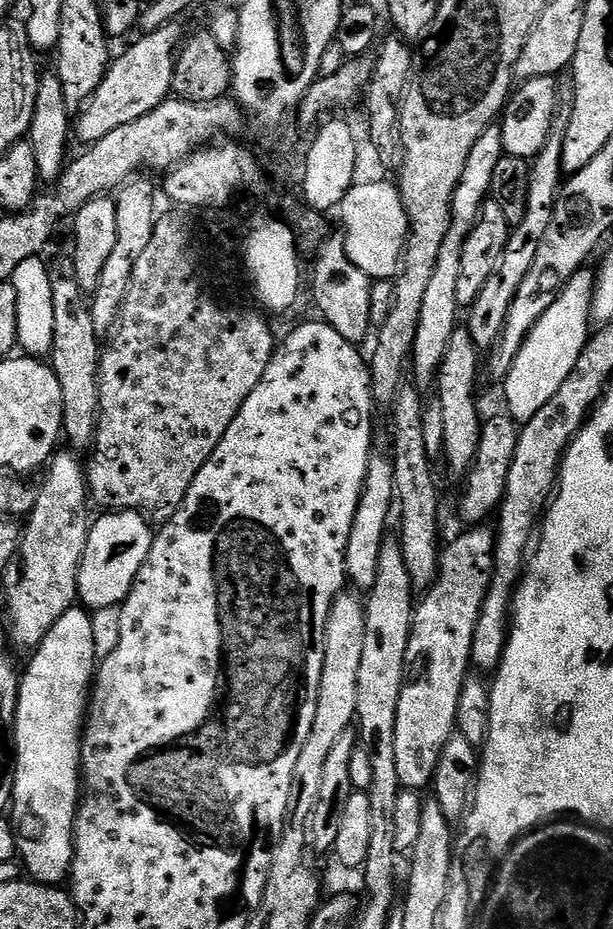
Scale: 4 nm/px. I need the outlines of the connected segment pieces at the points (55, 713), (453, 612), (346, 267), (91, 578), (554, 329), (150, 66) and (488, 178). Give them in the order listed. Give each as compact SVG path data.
M73 606L50 626L46 638L31 653L32 661L28 669L23 669L20 677L20 693L18 694L18 706L16 707L16 723L14 725L14 767L16 777L12 787L12 803L10 805L10 819L12 827L16 830L16 851L22 861L22 868L35 883L49 886L60 886L71 877L73 850L76 848L76 811L80 808L80 797L82 795L82 777L80 775L80 741L84 731L84 722L90 699L90 689L94 683L94 677L98 667L98 657L94 650L94 626L92 617L83 607Z
M472 526L461 536L443 545L440 569L436 581L419 597L412 614L412 633L404 663L404 685L398 698L398 722L394 726L394 755L398 765L398 782L404 790L424 790L436 779L438 758L446 742L456 732L459 698L464 681L470 675L472 662L472 639L482 614L484 599L492 581L496 561L496 533L488 526Z
M329 235L320 245L315 255L316 269L312 272L312 296L324 323L334 326L342 338L361 342L368 336L368 328L373 327L371 292L374 280L363 273L347 256L344 237Z
M108 510L91 521L86 538L86 550L80 559L76 591L78 600L85 609L115 608L124 603L130 594L134 582L138 578L138 570L142 570L142 562L146 562L146 554L150 554L154 539L154 528L149 517L142 512L125 512L123 510Z
M581 270L570 278L570 282L562 290L562 294L538 318L534 330L526 338L522 350L518 350L518 358L514 358L514 366L510 366L510 374L502 382L504 396L508 399L507 415L517 422L526 422L558 394L562 382L570 378L570 370L574 370L574 362L588 345L590 321L592 320L592 296L597 286L595 271Z
M173 22L171 24L167 24L166 26L162 26L158 30L154 30L153 32L146 32L143 33L139 38L141 40L136 40L133 42L132 45L129 46L128 49L125 50L124 53L121 54L120 57L113 59L111 63L108 65L108 72L102 78L102 82L98 86L98 90L94 90L94 94L88 97L86 103L83 105L84 108L78 115L75 117L74 120L74 136L75 139L78 141L81 140L81 145L84 146L91 146L94 142L98 142L102 138L106 138L106 134L110 134L110 130L118 130L118 126L126 126L130 122L138 122L138 118L142 118L146 114L150 114L150 110L154 110L155 108L160 105L163 100L169 99L170 93L172 92L172 83L174 82L174 70L176 69L176 57L182 47L182 35L180 36L180 27L179 23Z
M493 122L485 130L482 138L474 142L474 150L470 150L470 158L466 158L466 166L462 170L462 178L452 195L452 221L450 230L446 230L446 242L442 242L442 250L438 253L438 266L434 266L434 275L430 277L428 289L422 302L422 315L418 317L418 334L414 334L414 346L412 347L412 357L410 359L410 372L416 375L415 383L421 389L431 389L436 383L436 376L440 372L442 360L446 358L446 346L450 346L450 338L454 338L458 321L456 315L461 315L462 310L458 306L458 278L462 275L462 252L466 246L466 240L474 230L474 226L480 220L480 212L484 208L485 200L489 199L492 183L494 182L494 170L498 167L498 162L506 155L504 143L502 142L502 130L499 123Z

